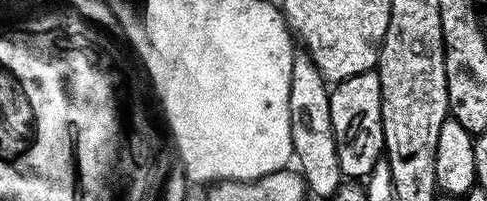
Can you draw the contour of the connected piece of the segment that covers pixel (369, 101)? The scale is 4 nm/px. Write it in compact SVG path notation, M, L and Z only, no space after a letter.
M372 71L353 75L349 79L338 82L331 89L329 111L333 115L333 135L337 139L337 155L341 159L341 171L347 179L366 179L377 167L379 161L384 160L383 128L381 127L381 79L378 72Z

